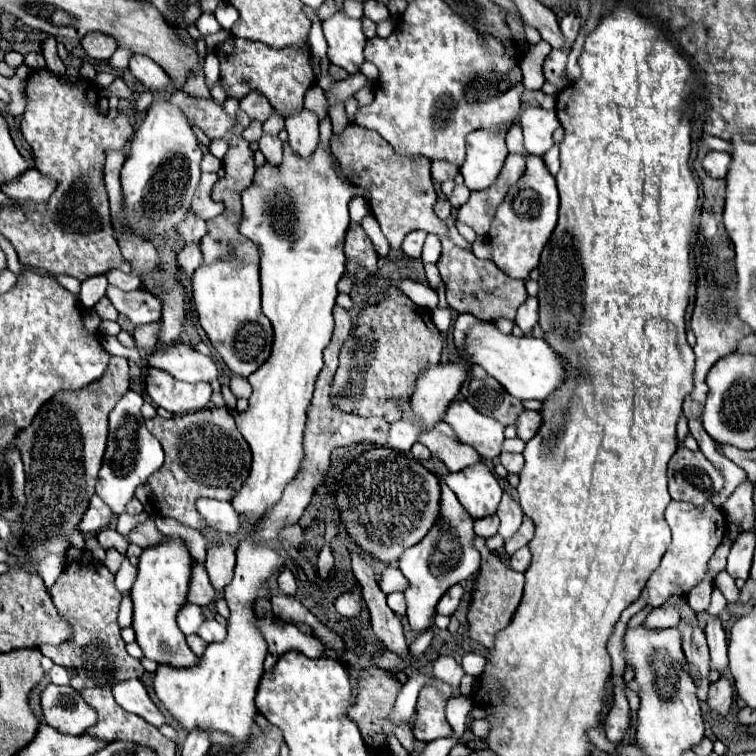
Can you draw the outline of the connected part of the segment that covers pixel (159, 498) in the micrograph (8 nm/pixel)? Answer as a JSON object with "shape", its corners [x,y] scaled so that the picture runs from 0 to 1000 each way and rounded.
{"shape":[[[266,541],[226,554],[208,549],[202,554],[192,554],[192,562],[218,597],[216,618],[194,634],[194,642],[202,649],[208,681],[226,684],[261,702],[274,700],[274,692],[258,673],[258,663],[266,657],[306,663],[329,631],[332,597],[316,573],[311,554],[300,541]]]}

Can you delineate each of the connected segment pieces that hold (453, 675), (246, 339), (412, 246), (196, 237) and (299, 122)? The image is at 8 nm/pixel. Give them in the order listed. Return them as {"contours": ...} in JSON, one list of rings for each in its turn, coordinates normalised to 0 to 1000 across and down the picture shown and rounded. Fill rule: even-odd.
{"contours":[[[[582,868],[581,872],[573,874],[573,896],[586,903],[594,903],[599,911],[599,922],[610,922],[607,901],[612,893],[615,893],[615,888],[599,869]]],[[[316,343],[282,345],[279,351],[269,348],[255,361],[253,372],[258,411],[263,417],[266,433],[276,443],[279,456],[311,496],[329,499],[356,475],[361,454],[358,427],[345,411],[343,351],[321,348]]],[[[544,306],[536,319],[533,319],[533,335],[544,343],[554,343],[557,340],[557,329],[560,329],[560,319],[562,319],[565,308],[562,306]]],[[[253,276],[253,282],[247,282],[247,292],[242,292],[242,298],[234,300],[234,308],[242,321],[266,319],[266,313],[271,311],[271,292],[266,287],[261,287]]],[[[398,144],[377,157],[382,189],[398,208],[409,208],[422,189],[422,155],[417,147]]]]}

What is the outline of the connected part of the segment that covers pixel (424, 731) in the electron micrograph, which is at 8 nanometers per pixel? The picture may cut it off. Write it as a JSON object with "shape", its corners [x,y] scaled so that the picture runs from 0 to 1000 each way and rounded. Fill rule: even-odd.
{"shape":[[[562,906],[554,914],[552,925],[552,946],[546,956],[546,972],[552,980],[575,980],[581,975],[599,975],[599,964],[591,956],[589,935],[594,922],[589,922],[581,911]]]}

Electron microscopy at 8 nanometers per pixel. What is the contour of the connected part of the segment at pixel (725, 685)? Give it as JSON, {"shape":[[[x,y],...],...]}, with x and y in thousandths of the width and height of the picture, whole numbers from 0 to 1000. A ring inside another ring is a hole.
{"shape":[[[954,896],[948,903],[943,903],[940,906],[940,911],[938,911],[938,935],[946,940],[943,946],[946,948],[959,948],[959,943],[962,943],[962,938],[967,935],[967,930],[970,930],[970,922],[972,922],[972,911],[970,911],[970,906],[967,906],[967,901],[964,901],[964,896]]]}

